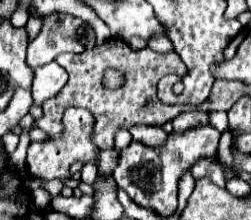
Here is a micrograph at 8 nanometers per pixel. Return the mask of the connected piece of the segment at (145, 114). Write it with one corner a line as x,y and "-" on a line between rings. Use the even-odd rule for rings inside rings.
112,39
96,49
90,49
88,53
80,53
80,55
64,53
64,55
56,57
56,61
62,67
66,67
68,83
62,87
62,91
56,97
44,101
44,105
42,105
44,117
36,121
36,127
46,131
48,135
62,133
60,119
62,119
62,113
66,107
84,107
96,119
94,143
100,149
112,149
114,147
114,133
118,127
130,129
132,125
140,125
140,123
162,125
162,123
174,119
178,113
188,109
184,105
164,105
156,97
156,85
164,75
168,75
168,73
184,75
186,73
186,67
176,53
154,53
148,47
134,51
124,41
-
108,69
118,69
120,73
124,73
124,83
120,87
108,89
104,85
104,75

